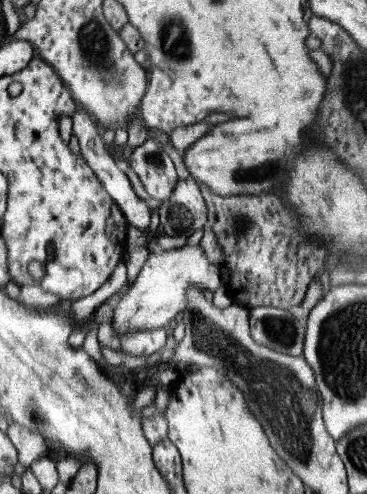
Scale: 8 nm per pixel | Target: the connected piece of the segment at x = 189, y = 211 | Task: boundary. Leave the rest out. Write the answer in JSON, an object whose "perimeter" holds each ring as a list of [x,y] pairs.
{"perimeter":[[[194,179],[178,180],[172,195],[157,209],[162,235],[188,238],[207,221],[207,204],[199,183]]]}

